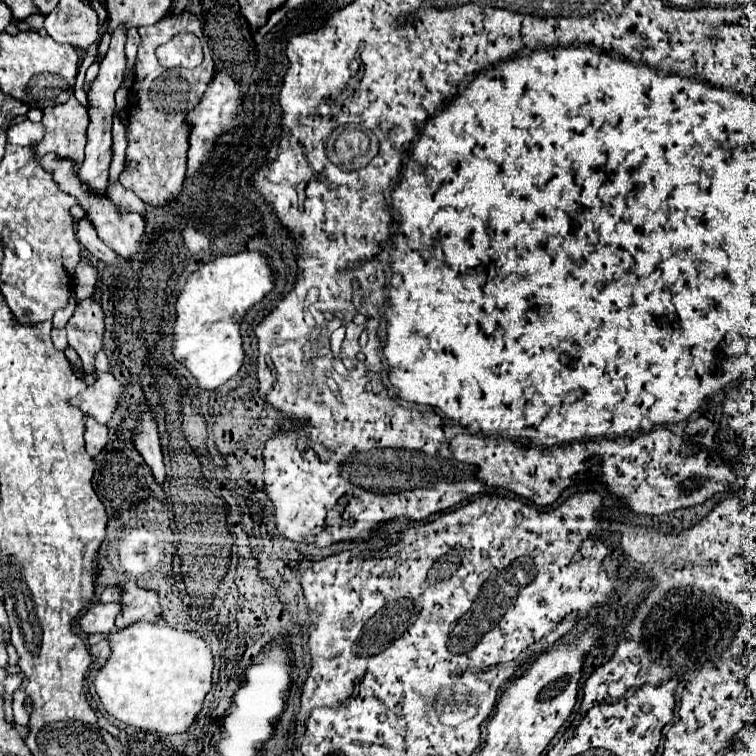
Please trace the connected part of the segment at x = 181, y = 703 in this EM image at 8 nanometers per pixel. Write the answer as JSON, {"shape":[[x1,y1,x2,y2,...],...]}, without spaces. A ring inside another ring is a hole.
{"shape":[[160,621,156,625,134,623,126,629,110,633,108,639,110,639,112,655,108,657,106,665,100,669,100,673,94,679,96,693,104,709,118,721,144,731,154,731,164,735,186,733,194,723,196,715,200,713,204,697,212,689,214,659,210,645,196,633,178,633,166,621]]}

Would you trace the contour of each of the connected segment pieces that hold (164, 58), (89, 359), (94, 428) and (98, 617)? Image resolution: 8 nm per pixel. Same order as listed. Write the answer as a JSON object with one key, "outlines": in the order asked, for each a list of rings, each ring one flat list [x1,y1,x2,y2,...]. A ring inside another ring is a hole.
{"outlines":[[[184,31,182,35,174,35,174,39,160,45,156,57,164,67,198,67,202,63,202,45,198,37]],[[84,299,66,323,68,345,80,355,84,371,92,377,96,377,94,357,102,351,104,327,104,311,94,299]],[[86,417,86,433,84,433,84,439,86,439,86,451,88,455,96,457,106,445,108,445,108,425,102,425,102,423,94,423,94,419]],[[94,603,78,621,84,633,110,633,114,629,114,619,122,611,120,603]]]}

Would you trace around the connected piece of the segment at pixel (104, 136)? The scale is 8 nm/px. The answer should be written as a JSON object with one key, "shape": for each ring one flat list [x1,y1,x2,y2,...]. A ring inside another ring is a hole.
{"shape":[[118,27,118,31,112,33,110,49,108,49,106,59,100,65,100,73,88,93,88,103,90,103,88,145,86,145,86,159,82,163,82,169,78,171,78,177,84,179,86,187,90,187,90,191,98,191,100,195,108,193,108,167,110,167,110,145,112,145,110,127,112,127,112,113,114,113,114,93,124,81,124,69,126,69,124,45,126,45,126,27]]}

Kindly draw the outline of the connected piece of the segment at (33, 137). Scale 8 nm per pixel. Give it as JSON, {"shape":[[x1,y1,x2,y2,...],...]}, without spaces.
{"shape":[[22,121,14,127,8,129,8,143,14,145,36,145,42,141,44,135,44,123,32,123,32,121]]}

